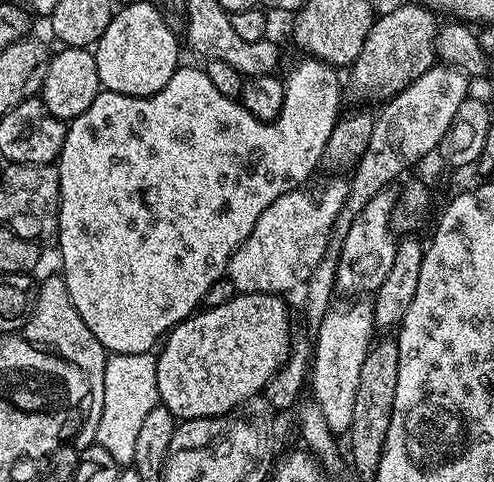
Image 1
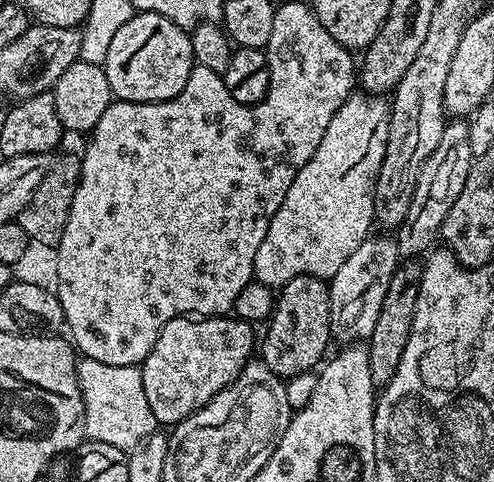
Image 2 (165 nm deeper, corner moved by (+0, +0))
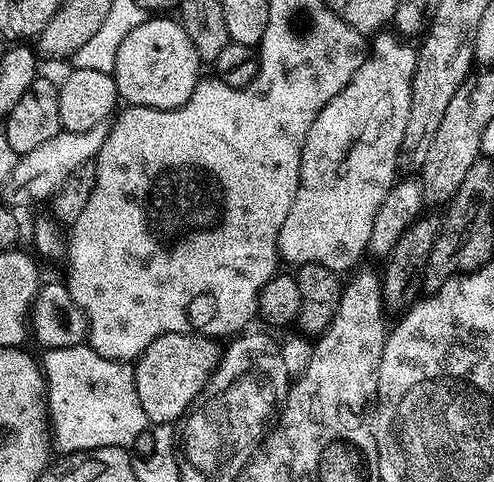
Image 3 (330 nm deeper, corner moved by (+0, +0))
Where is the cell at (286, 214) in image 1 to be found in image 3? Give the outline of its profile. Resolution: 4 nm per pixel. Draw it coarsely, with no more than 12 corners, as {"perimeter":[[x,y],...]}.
{"perimeter":[[375,33],[314,118],[278,234],[348,274],[398,179],[418,52]]}

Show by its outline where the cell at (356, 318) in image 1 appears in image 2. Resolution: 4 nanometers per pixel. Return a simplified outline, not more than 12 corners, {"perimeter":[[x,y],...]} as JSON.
{"perimeter":[[388,234],[368,239],[332,276],[330,330],[367,341],[402,263]]}

